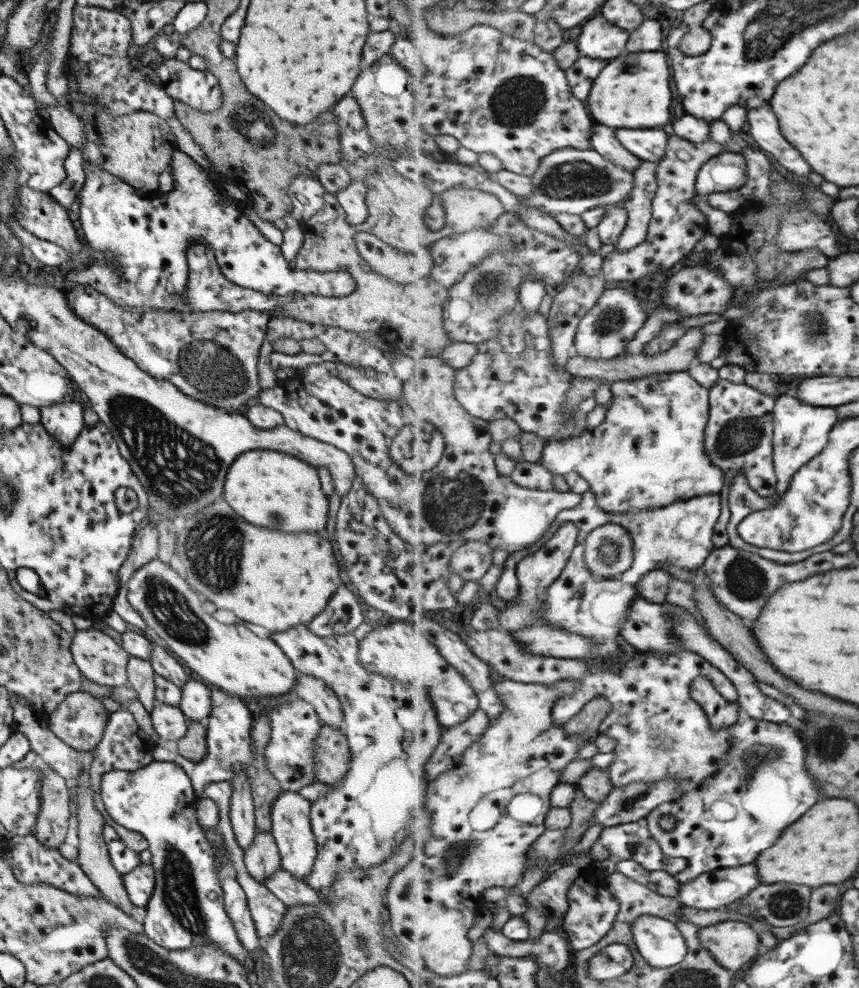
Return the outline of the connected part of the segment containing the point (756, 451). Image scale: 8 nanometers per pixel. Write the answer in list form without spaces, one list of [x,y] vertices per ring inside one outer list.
[[[720,378],[717,384],[710,389],[710,419],[705,431],[705,450],[708,452],[709,460],[718,466],[727,478],[725,484],[719,490],[721,496],[721,516],[717,520],[716,530],[713,536],[713,543],[715,547],[722,548],[723,546],[730,545],[730,535],[728,526],[730,524],[732,513],[729,508],[729,486],[732,484],[733,478],[739,473],[743,473],[750,482],[750,485],[764,498],[773,496],[778,491],[778,476],[774,467],[773,460],[773,441],[774,441],[774,421],[776,402],[779,398],[773,397],[763,392],[759,392],[757,388],[747,386],[745,383],[735,384],[731,380]]]

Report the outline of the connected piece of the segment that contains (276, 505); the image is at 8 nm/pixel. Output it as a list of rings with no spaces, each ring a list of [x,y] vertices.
[[[249,450],[239,454],[227,470],[225,484],[223,484],[223,498],[239,514],[245,522],[281,530],[281,532],[305,532],[317,534],[326,528],[327,497],[321,490],[320,480],[316,468],[295,458],[293,455],[277,452],[276,450]]]

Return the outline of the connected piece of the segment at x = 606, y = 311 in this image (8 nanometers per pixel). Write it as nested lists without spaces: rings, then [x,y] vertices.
[[[625,288],[605,289],[597,304],[582,318],[576,334],[574,354],[605,362],[623,356],[628,351],[629,342],[636,338],[637,332],[643,329],[647,321],[647,312],[635,294]]]

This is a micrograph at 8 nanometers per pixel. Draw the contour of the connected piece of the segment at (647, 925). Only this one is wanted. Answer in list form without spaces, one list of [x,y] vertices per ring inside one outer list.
[[[643,915],[633,923],[632,929],[634,942],[651,966],[669,968],[685,960],[688,946],[674,922],[655,915]]]

